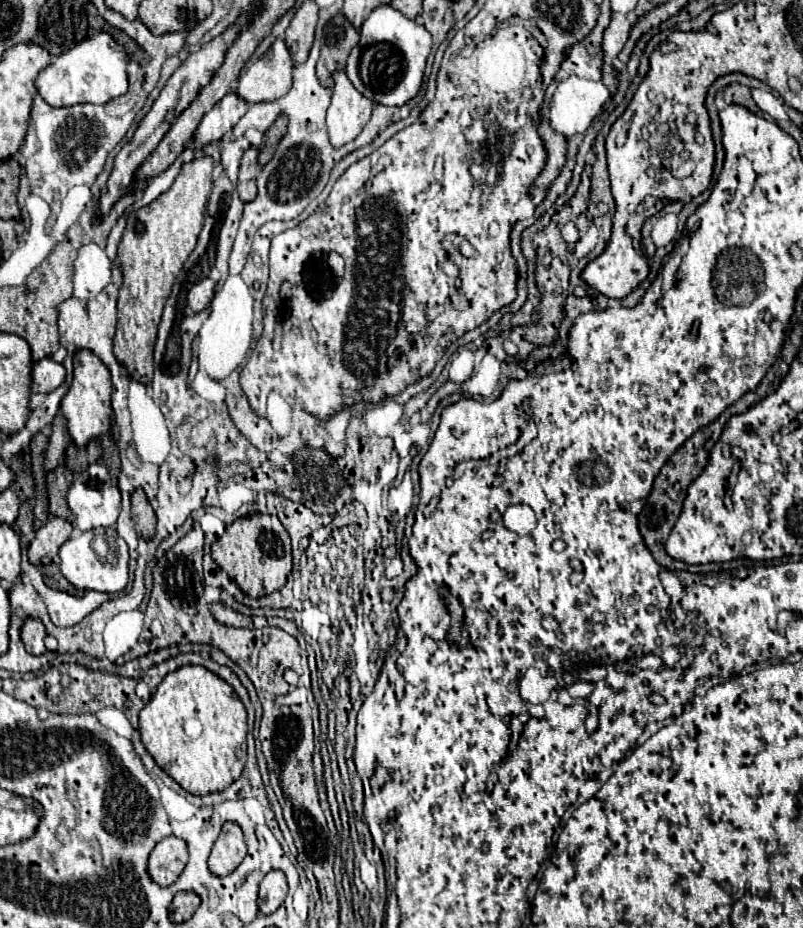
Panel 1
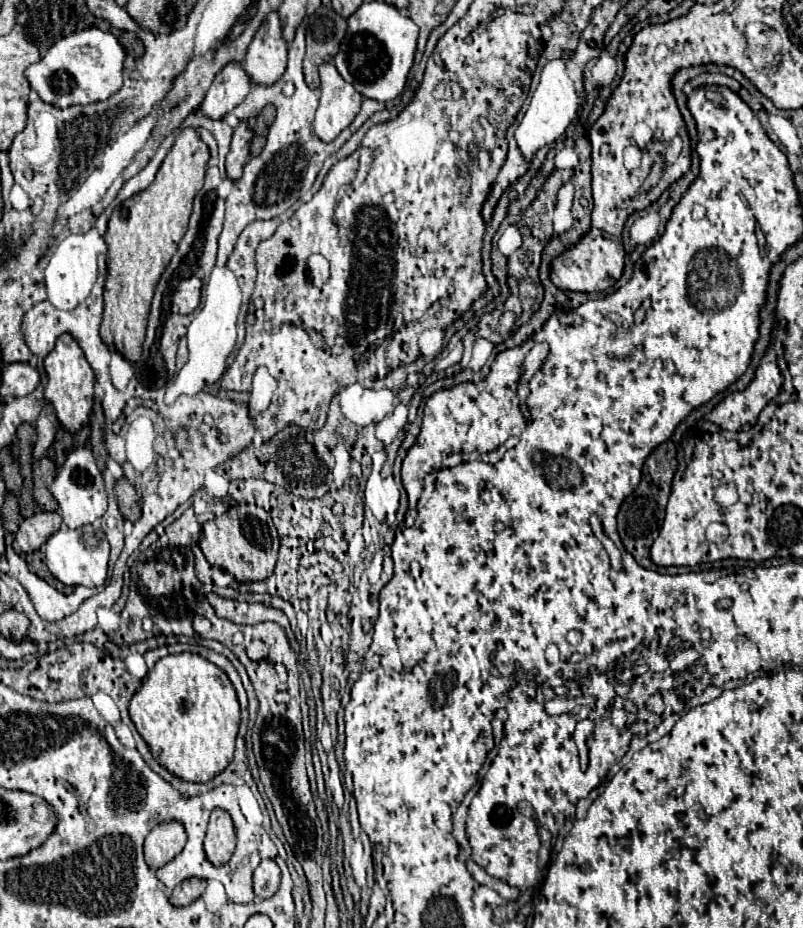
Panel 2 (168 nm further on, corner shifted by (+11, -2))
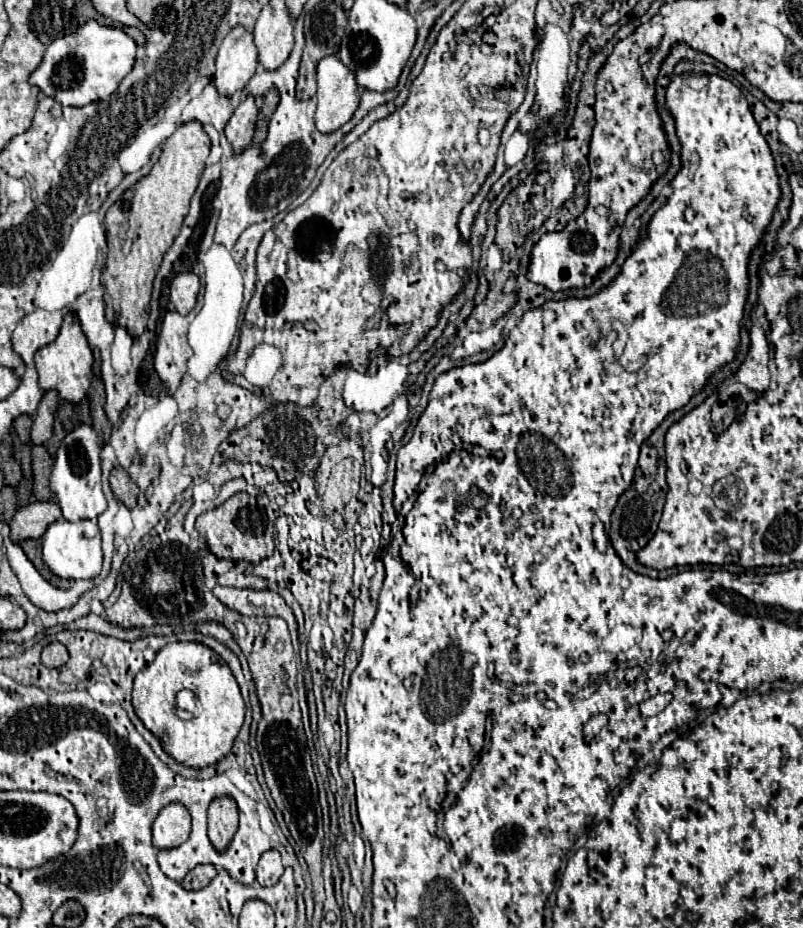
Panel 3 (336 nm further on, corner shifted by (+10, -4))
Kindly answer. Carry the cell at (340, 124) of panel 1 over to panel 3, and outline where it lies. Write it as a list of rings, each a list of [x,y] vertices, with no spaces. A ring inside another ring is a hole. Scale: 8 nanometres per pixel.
[[[327,55],[317,65],[315,125],[321,133],[333,133],[345,125],[359,107],[359,87],[353,73],[337,55]]]

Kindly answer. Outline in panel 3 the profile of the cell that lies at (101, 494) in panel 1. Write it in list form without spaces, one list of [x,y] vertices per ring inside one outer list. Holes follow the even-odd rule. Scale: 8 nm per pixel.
[[[81,425],[71,431],[57,449],[57,457],[51,469],[51,491],[57,495],[59,507],[67,521],[97,521],[97,517],[105,511],[107,501],[101,491],[101,465],[99,465],[99,445],[97,433],[89,425]]]

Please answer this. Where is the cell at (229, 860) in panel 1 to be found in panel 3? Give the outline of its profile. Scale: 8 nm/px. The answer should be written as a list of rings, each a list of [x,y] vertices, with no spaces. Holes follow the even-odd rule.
[[[231,797],[215,799],[209,805],[209,839],[217,851],[225,851],[237,831],[237,805]]]

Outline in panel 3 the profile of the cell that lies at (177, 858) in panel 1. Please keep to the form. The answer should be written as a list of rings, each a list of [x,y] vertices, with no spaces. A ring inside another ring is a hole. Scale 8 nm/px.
[[[171,803],[159,811],[153,823],[153,847],[159,851],[175,849],[189,839],[189,831],[191,831],[189,811],[179,803]]]

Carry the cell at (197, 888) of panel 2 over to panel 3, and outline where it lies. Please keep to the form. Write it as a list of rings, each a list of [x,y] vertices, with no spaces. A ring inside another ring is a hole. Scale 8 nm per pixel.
[[[199,865],[199,867],[195,867],[193,871],[189,871],[189,873],[185,875],[185,879],[183,879],[181,885],[183,885],[187,891],[199,891],[199,889],[207,887],[209,881],[211,881],[215,875],[217,875],[217,871],[215,871],[213,865]]]

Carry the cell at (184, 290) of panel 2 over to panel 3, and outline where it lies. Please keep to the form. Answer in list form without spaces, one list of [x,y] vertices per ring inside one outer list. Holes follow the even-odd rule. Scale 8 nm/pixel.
[[[181,273],[171,283],[171,303],[179,315],[187,315],[197,301],[199,277],[195,273]]]

